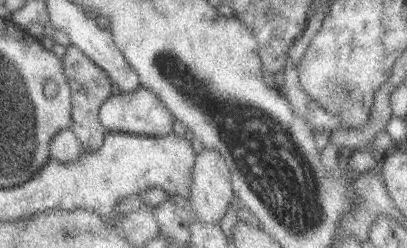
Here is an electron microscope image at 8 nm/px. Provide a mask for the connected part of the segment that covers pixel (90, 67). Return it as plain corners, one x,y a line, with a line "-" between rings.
67,45
62,59
62,71
70,90
70,128
74,137
81,143
82,152
95,150
104,139
107,130
98,121
101,103
111,95
110,81
107,75
95,66
80,50

